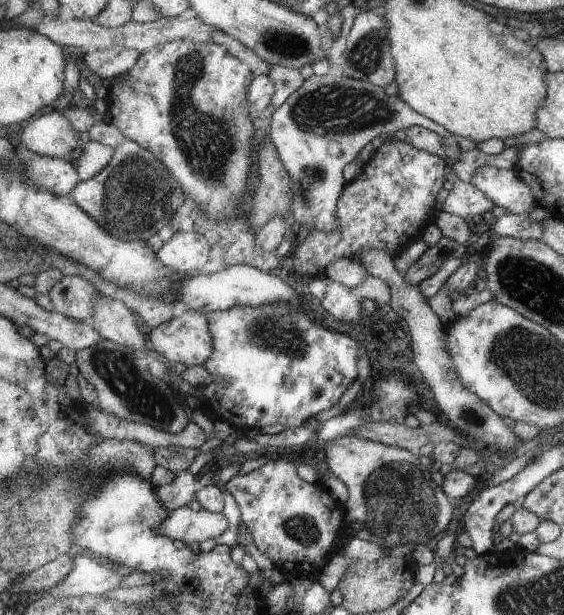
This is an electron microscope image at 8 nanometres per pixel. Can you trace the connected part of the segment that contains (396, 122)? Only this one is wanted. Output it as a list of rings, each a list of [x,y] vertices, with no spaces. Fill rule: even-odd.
[[[311,74],[279,108],[274,110],[269,127],[269,136],[274,140],[281,161],[292,178],[295,197],[292,215],[296,225],[301,224],[307,227],[307,232],[315,229],[325,231],[325,233],[335,231],[339,227],[336,208],[339,206],[339,199],[345,187],[348,186],[348,182],[343,177],[345,165],[352,163],[353,159],[363,151],[363,147],[371,143],[375,137],[385,139],[395,135],[399,130],[407,131],[414,126],[425,127],[439,136],[454,136],[459,141],[459,147],[463,152],[477,148],[477,142],[451,134],[435,121],[414,111],[406,102],[401,101],[398,95],[389,97],[385,93],[385,88],[376,87],[364,80],[350,78],[346,74],[341,76]]]

